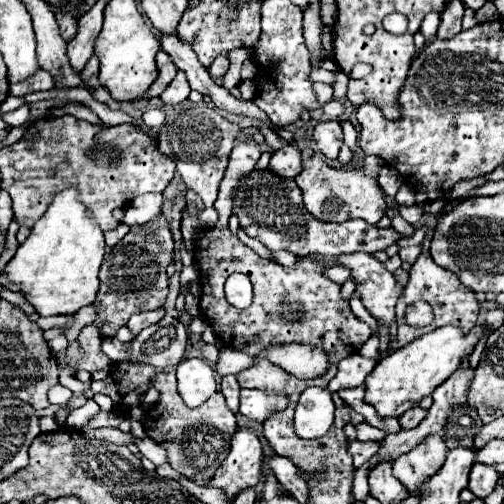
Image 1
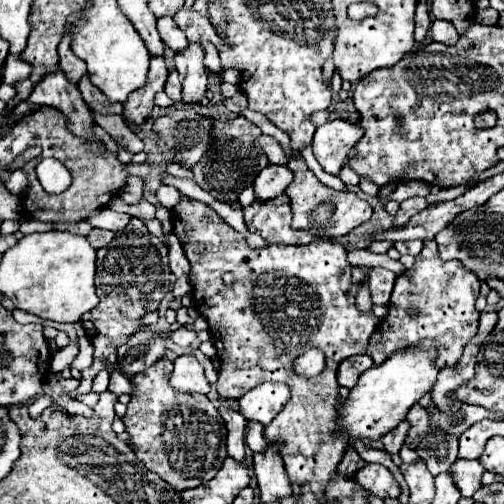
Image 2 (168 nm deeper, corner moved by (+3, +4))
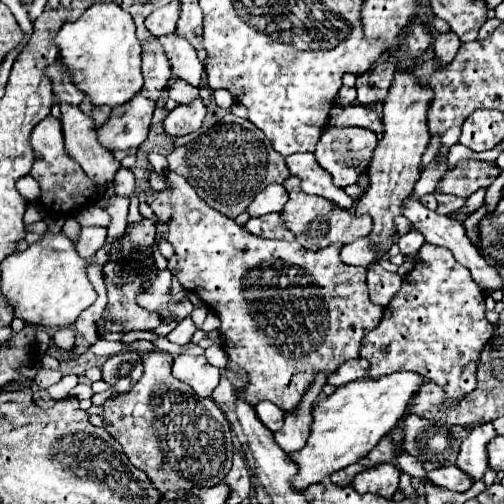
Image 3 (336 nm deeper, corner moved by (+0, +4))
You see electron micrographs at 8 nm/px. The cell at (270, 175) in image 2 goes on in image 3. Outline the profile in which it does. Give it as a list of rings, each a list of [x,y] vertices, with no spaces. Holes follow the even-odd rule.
[[[273,184],[255,196],[255,200],[249,204],[247,212],[251,218],[259,218],[259,216],[265,216],[271,212],[281,212],[285,202],[287,202],[285,188],[281,184]]]

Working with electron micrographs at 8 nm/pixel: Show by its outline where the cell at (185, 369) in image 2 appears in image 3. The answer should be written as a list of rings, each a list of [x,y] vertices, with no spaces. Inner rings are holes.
[[[181,354],[173,360],[173,376],[189,384],[199,396],[211,396],[221,378],[219,368],[207,364],[205,356]]]

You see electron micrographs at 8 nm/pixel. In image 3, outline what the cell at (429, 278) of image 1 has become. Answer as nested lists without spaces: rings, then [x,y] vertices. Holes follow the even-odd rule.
[[[423,244],[415,268],[403,278],[401,290],[385,306],[385,314],[377,330],[371,330],[363,338],[361,358],[369,362],[369,378],[381,378],[401,370],[417,372],[421,374],[423,382],[435,382],[437,386],[441,386],[447,396],[447,404],[455,406],[461,398],[475,390],[475,372],[481,358],[481,350],[493,336],[493,330],[493,324],[489,324],[485,318],[485,294],[477,286],[477,282],[473,282],[469,270],[461,266],[449,250],[433,244]]]

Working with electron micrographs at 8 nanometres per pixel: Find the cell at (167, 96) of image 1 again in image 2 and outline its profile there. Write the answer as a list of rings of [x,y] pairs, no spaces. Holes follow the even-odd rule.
[[[172,70],[170,76],[168,76],[168,82],[164,86],[164,92],[174,100],[174,102],[180,102],[182,100],[182,84],[180,84],[180,78],[178,78],[178,72]]]

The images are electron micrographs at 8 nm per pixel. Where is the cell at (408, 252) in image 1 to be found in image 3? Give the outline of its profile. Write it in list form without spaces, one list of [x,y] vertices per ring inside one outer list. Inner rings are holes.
[[[411,230],[409,234],[405,234],[405,236],[401,236],[401,238],[397,240],[403,256],[407,256],[407,254],[417,254],[419,248],[423,246],[423,242],[425,242],[425,240],[423,240],[423,236],[421,236],[417,230]]]

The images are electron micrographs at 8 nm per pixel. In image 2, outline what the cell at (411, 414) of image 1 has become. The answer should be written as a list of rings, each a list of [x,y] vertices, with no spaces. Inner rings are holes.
[[[402,420],[400,426],[396,426],[394,430],[390,430],[388,434],[384,434],[384,436],[382,436],[382,446],[384,446],[384,450],[386,450],[388,454],[396,454],[396,452],[402,448],[408,430],[410,430],[408,420]]]

